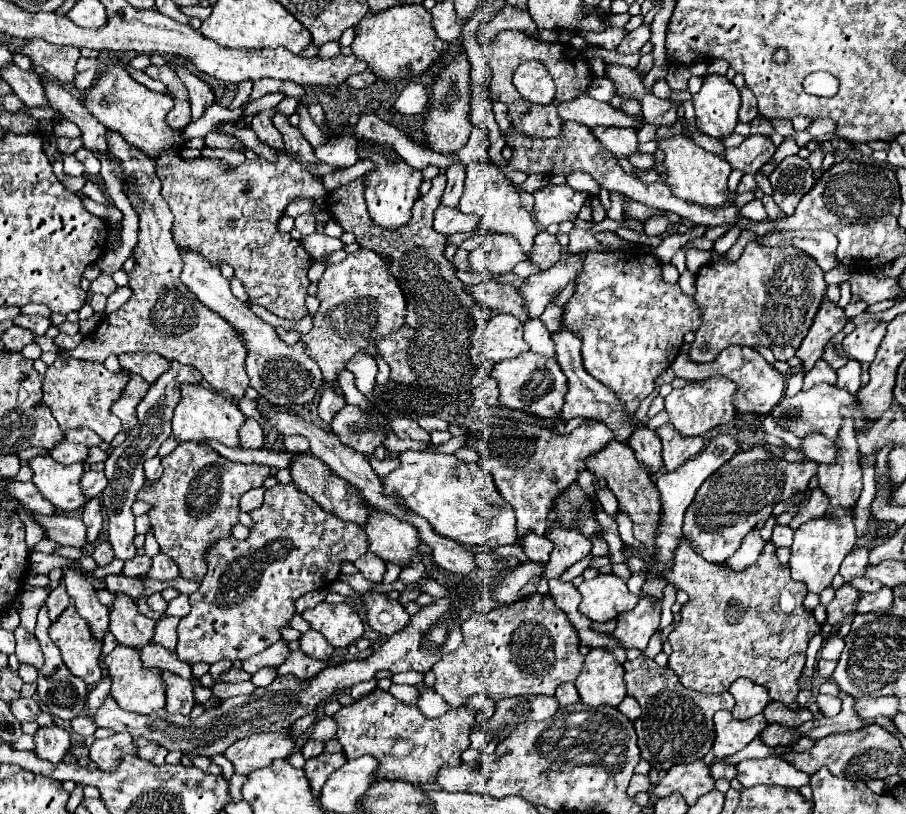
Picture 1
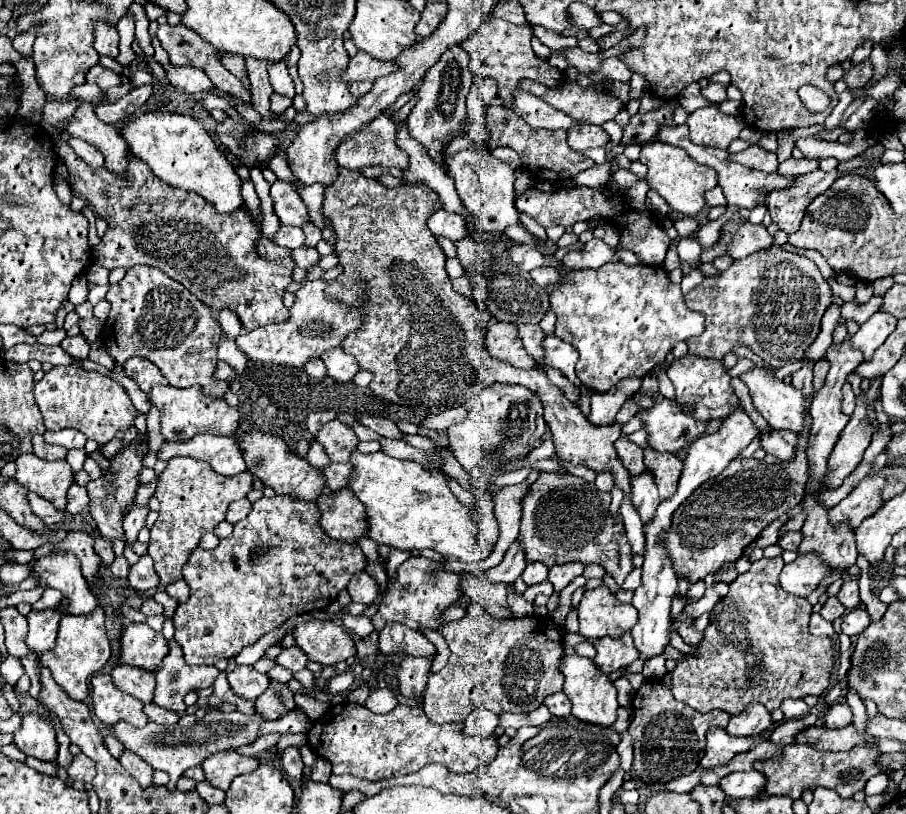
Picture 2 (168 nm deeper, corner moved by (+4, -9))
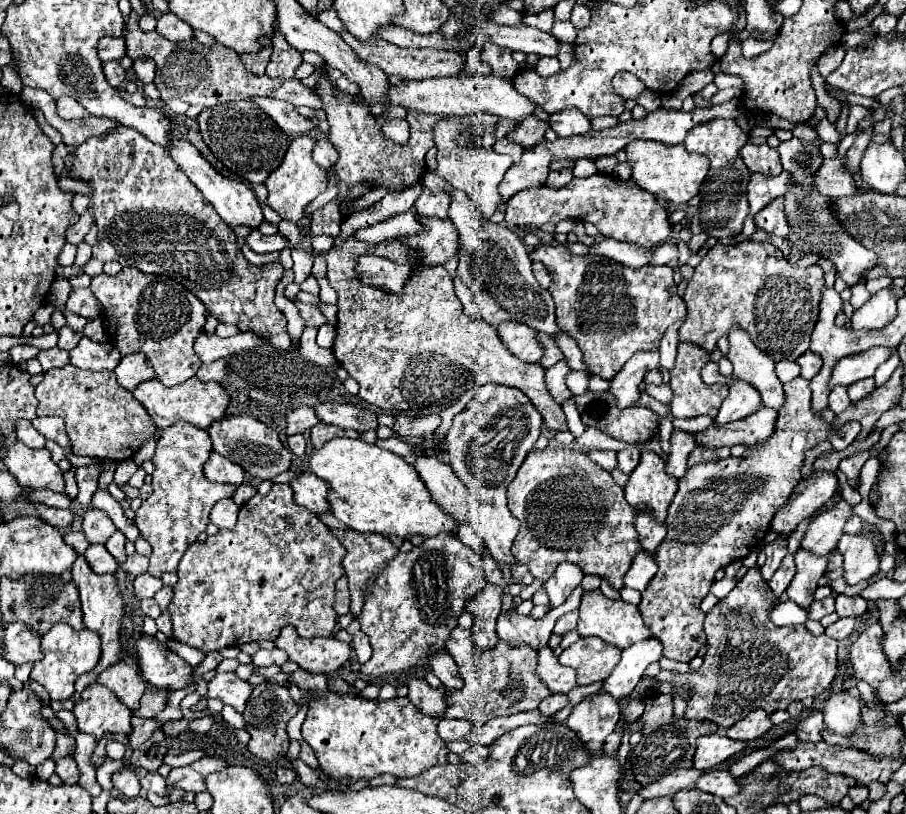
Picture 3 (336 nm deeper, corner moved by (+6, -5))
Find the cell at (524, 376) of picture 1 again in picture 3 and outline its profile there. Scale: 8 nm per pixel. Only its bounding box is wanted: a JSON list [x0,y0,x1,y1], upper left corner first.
[446,384,542,566]

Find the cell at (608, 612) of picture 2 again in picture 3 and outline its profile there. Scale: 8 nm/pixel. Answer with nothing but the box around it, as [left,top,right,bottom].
[578,590,652,648]

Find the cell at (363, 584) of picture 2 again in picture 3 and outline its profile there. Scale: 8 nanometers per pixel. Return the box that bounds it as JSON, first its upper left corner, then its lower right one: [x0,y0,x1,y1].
[334,576,350,616]

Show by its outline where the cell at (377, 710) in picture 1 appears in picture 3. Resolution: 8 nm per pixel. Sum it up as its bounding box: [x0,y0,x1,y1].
[290,670,450,782]

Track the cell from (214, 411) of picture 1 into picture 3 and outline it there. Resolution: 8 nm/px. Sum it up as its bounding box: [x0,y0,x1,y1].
[134,378,230,430]

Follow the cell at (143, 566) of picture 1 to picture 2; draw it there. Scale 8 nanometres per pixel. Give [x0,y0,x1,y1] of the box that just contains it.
[108,556,130,578]

